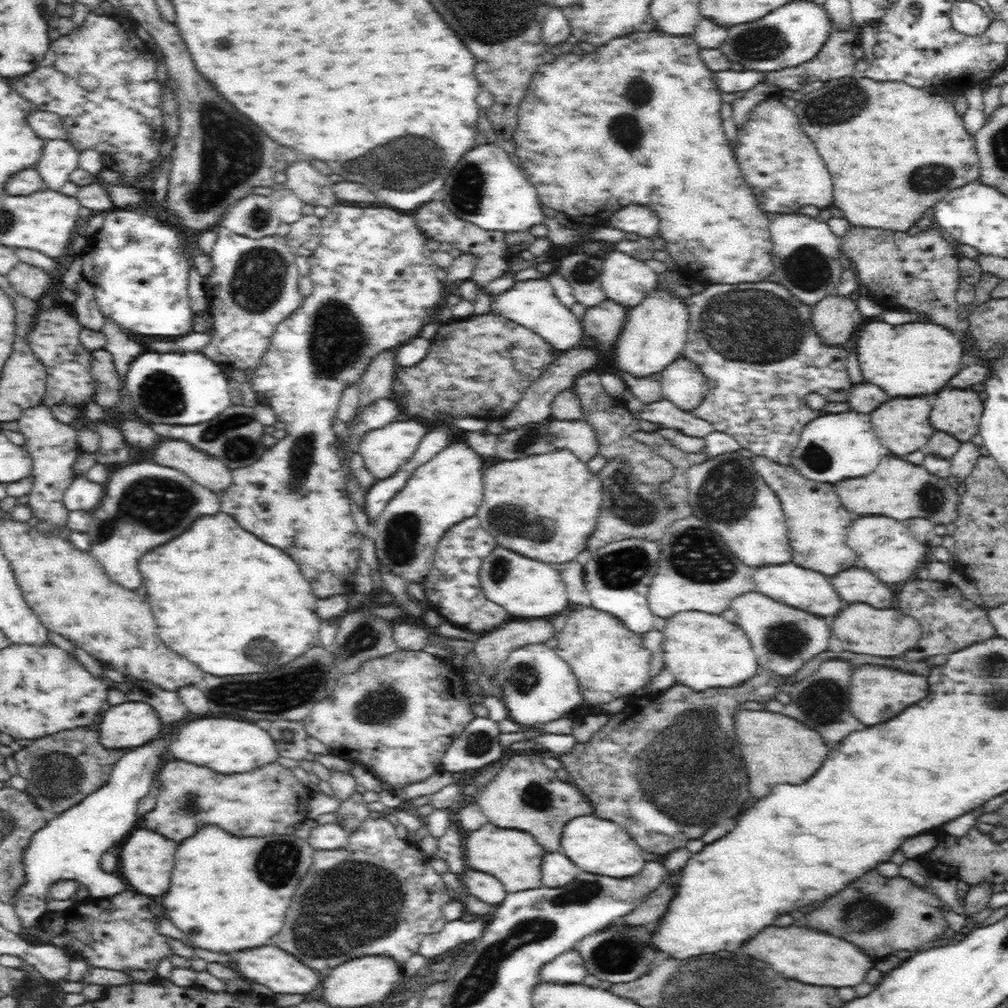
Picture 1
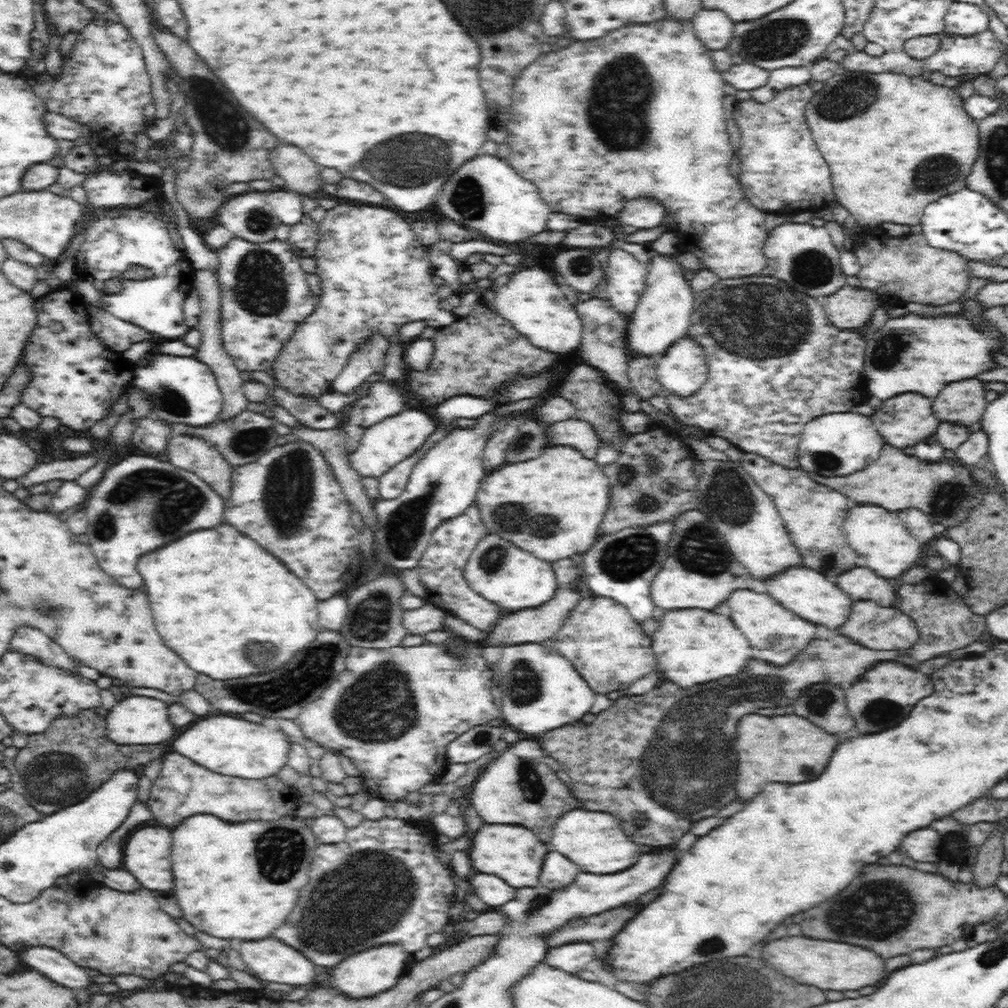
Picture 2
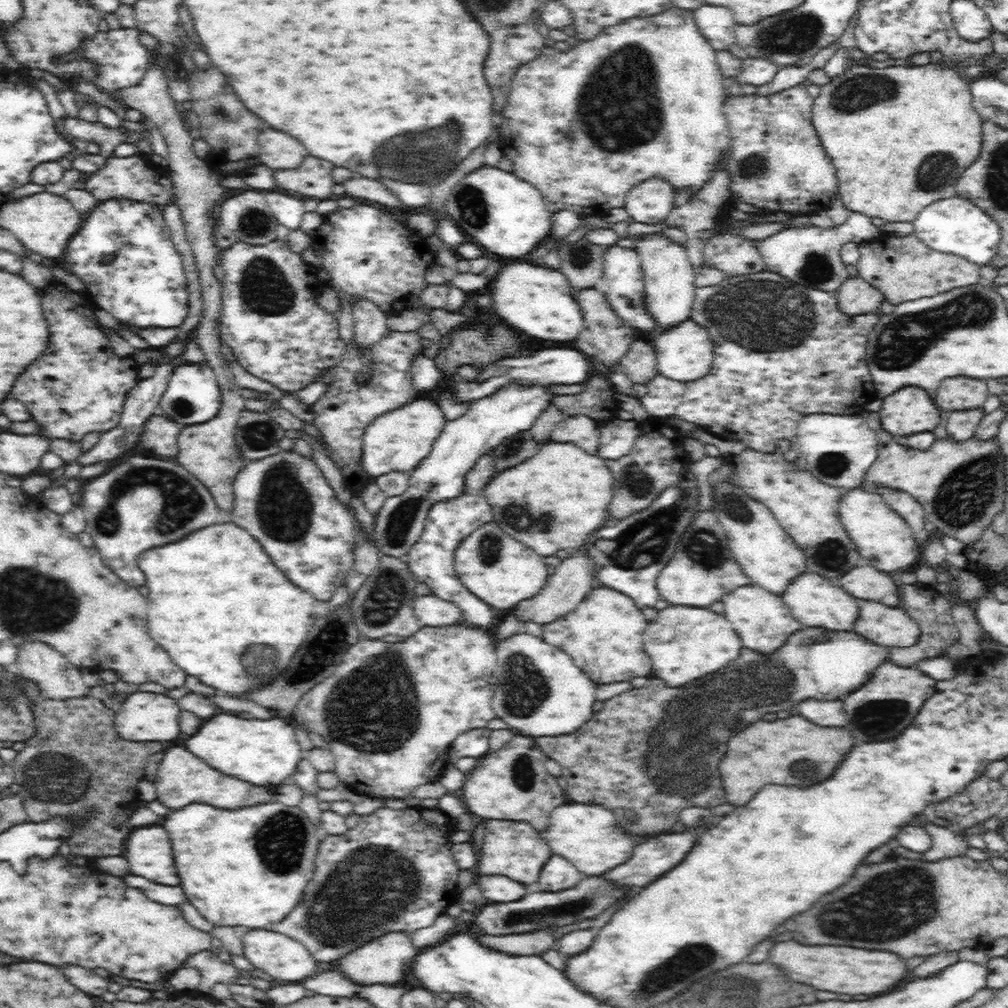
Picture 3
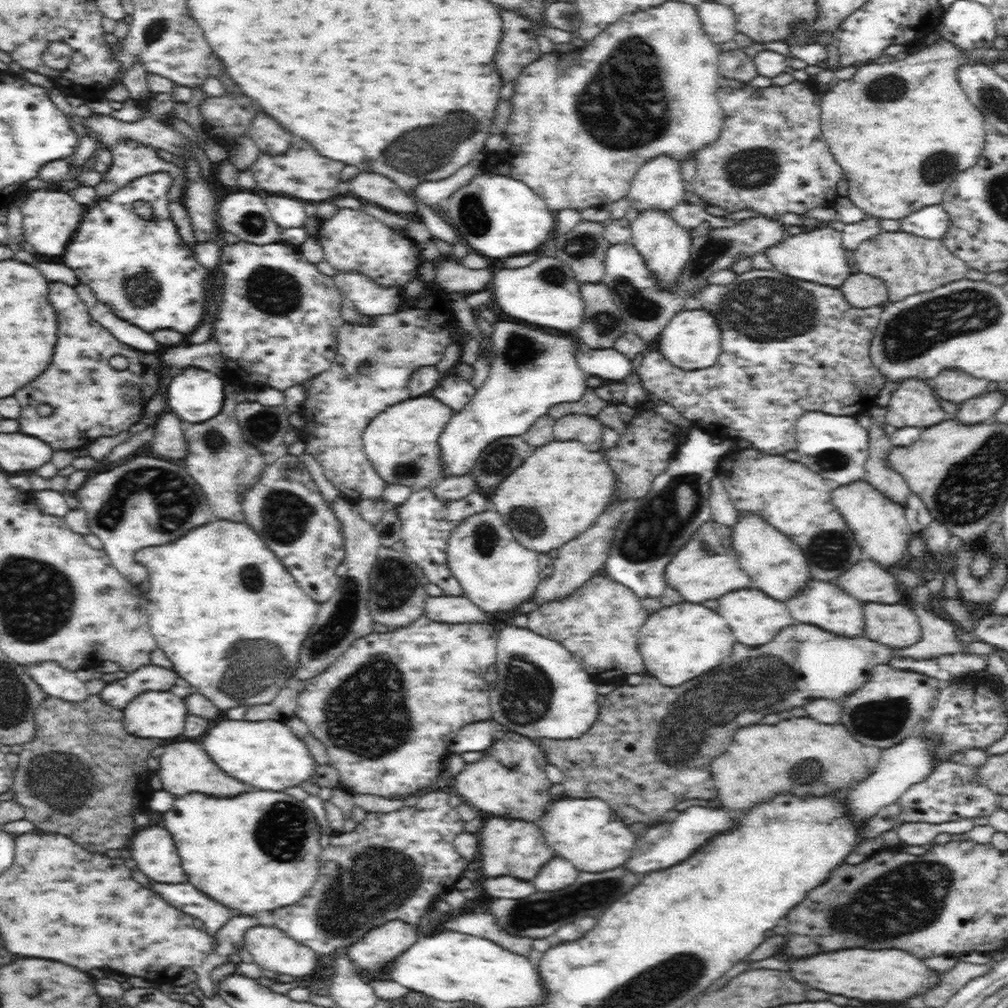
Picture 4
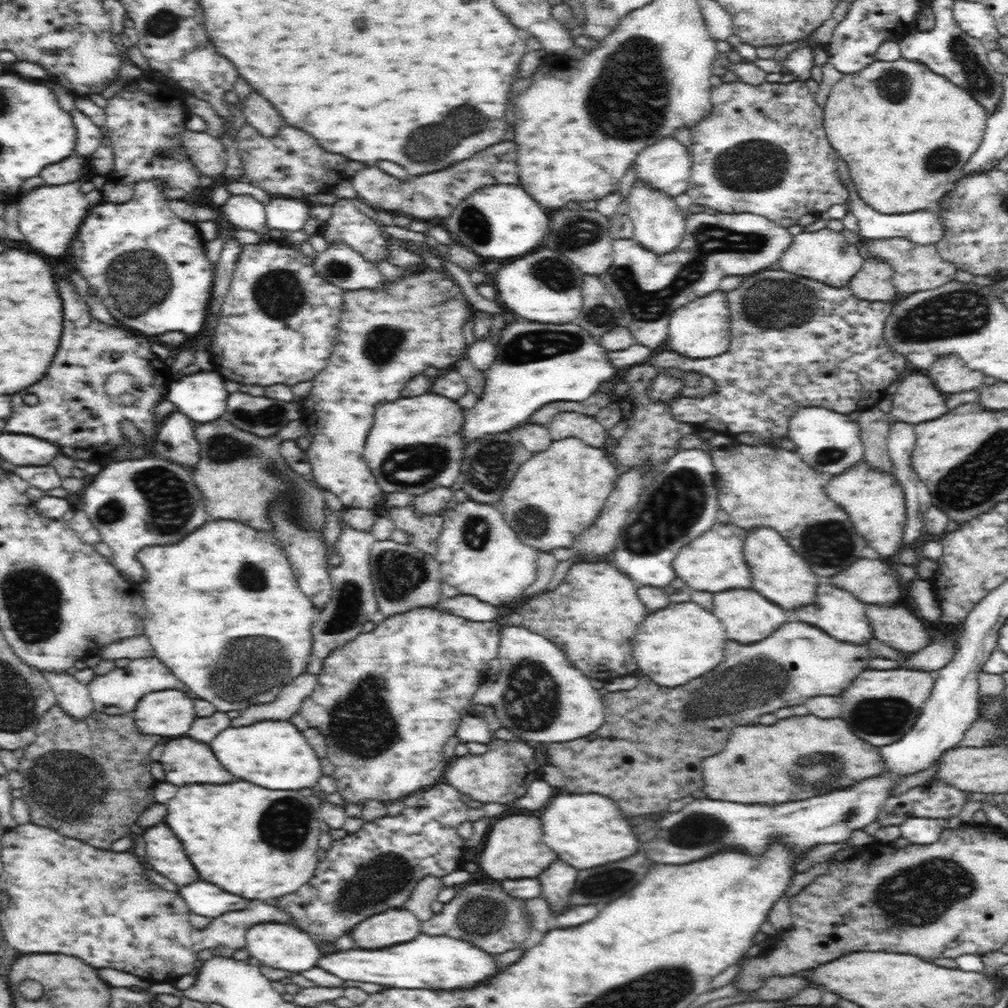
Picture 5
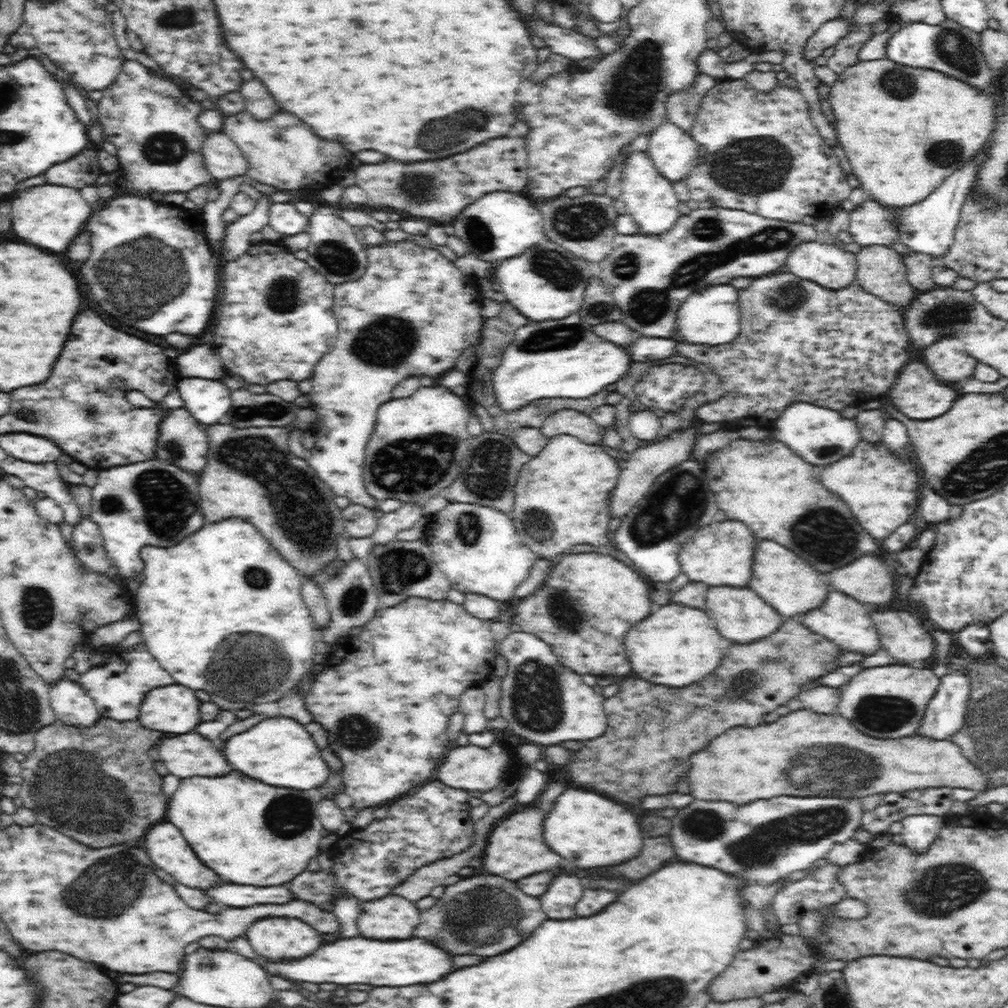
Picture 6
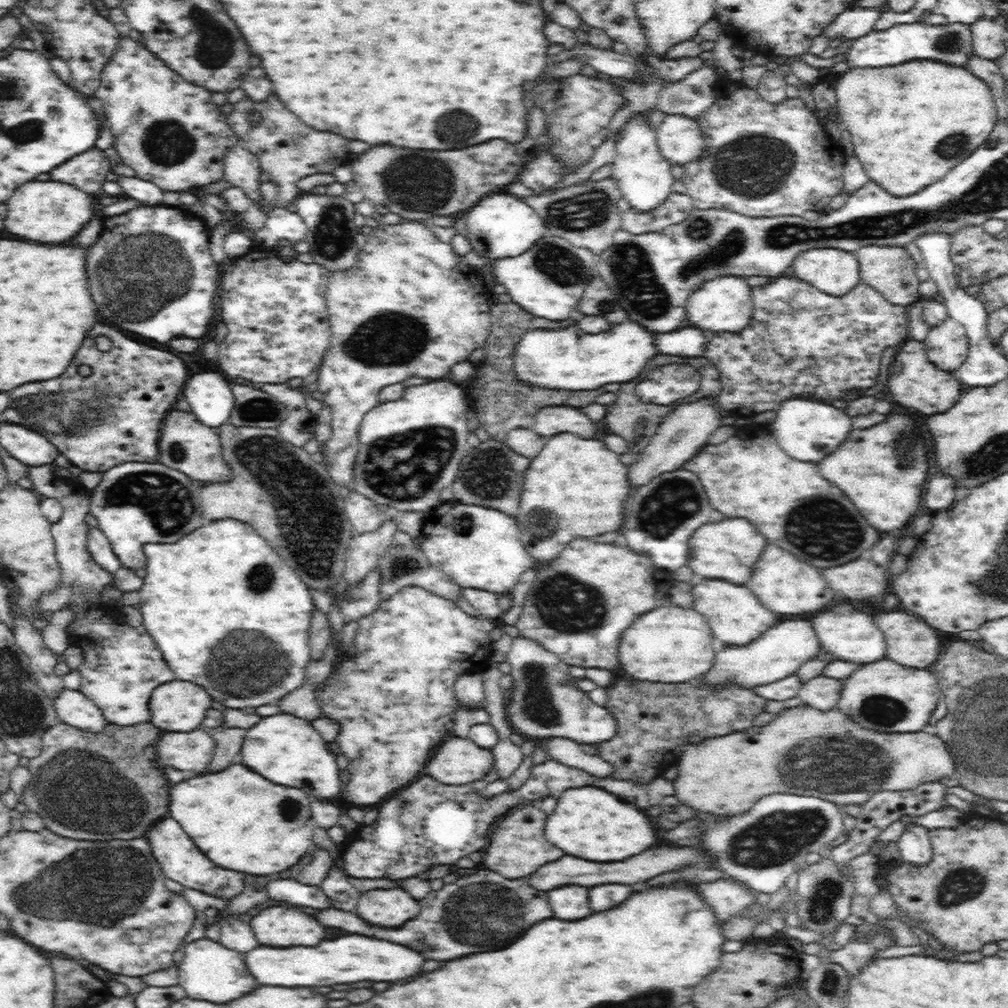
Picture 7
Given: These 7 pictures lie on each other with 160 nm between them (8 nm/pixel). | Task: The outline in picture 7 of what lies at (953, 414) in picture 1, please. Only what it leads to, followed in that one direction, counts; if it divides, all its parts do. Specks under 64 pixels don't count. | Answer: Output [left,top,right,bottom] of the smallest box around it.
[923,319,970,372]

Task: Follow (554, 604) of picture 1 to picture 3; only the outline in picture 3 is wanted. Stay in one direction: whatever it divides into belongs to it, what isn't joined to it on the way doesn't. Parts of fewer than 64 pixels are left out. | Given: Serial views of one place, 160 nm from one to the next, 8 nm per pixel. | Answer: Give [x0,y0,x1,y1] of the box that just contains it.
[455,523,551,609]

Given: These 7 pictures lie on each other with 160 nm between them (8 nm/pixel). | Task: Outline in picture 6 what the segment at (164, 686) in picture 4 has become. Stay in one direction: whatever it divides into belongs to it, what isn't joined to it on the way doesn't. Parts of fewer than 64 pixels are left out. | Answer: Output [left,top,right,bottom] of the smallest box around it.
[79,647,176,721]

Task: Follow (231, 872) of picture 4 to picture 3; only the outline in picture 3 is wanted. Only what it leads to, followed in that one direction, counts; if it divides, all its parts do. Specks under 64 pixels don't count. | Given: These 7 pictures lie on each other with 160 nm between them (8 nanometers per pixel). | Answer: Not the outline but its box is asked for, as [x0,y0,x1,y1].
[163,802,322,930]

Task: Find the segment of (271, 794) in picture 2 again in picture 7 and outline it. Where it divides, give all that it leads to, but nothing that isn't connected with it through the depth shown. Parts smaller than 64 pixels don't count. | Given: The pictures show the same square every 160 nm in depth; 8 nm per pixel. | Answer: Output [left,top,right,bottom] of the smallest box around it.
[156,730,214,774]

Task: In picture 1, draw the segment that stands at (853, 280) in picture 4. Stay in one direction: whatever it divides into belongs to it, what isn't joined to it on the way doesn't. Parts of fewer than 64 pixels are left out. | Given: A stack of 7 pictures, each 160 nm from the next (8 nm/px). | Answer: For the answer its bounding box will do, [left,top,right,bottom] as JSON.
[809,295,862,349]

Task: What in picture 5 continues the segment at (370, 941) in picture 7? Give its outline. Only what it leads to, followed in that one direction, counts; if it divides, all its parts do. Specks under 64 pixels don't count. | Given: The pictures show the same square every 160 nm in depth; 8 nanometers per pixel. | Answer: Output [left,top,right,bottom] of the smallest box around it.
[320,934,509,990]

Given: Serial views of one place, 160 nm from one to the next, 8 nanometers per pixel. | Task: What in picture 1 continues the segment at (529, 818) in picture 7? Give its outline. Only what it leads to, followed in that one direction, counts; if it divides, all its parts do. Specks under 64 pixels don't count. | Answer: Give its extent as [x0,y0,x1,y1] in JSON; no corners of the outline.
[462,824,545,894]

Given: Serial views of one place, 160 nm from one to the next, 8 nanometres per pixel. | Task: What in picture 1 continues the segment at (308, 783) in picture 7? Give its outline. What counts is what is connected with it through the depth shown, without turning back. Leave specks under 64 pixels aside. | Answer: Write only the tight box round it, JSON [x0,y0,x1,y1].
[168,718,279,774]

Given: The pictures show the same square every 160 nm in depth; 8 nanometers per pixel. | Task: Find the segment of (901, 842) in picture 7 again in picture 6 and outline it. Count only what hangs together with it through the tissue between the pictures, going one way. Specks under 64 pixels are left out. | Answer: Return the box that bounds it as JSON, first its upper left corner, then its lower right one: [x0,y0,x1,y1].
[901,814,946,852]

